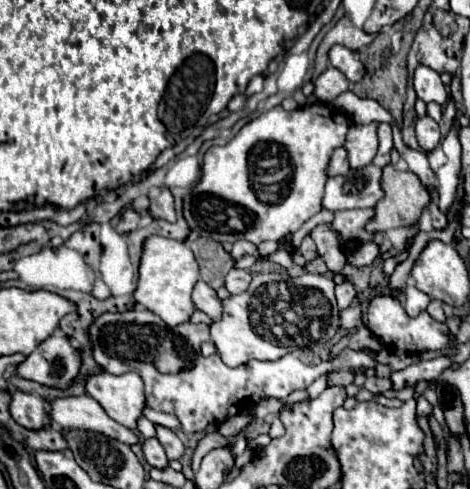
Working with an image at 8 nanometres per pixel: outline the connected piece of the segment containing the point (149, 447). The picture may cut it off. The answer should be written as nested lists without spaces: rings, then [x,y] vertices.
[[[148,438],[142,442],[142,450],[144,450],[144,456],[148,460],[150,466],[156,466],[156,468],[164,468],[168,466],[168,458],[164,454],[164,448],[162,444],[158,442],[158,438]]]

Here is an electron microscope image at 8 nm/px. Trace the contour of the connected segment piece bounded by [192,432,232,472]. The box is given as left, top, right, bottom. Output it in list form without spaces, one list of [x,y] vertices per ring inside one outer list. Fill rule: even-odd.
[[[212,432],[212,434],[208,434],[204,440],[200,440],[198,448],[194,450],[194,460],[192,460],[194,472],[198,470],[200,460],[202,460],[210,450],[214,450],[214,448],[218,448],[218,446],[226,446],[226,444],[230,444],[230,442],[232,442],[232,438],[224,438],[224,436],[220,436],[218,432]]]

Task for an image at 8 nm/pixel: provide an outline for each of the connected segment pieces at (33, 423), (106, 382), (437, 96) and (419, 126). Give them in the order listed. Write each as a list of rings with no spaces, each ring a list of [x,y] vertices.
[[[14,390],[12,400],[10,400],[10,414],[20,426],[24,426],[28,430],[40,430],[40,428],[48,426],[46,400],[42,396]]]
[[[104,370],[86,378],[86,394],[90,394],[106,414],[126,428],[136,428],[136,420],[144,408],[144,386],[136,372],[112,376]]]
[[[420,64],[414,72],[414,90],[416,90],[418,98],[424,102],[444,104],[448,100],[448,90],[442,84],[440,74],[424,64]]]
[[[428,114],[418,118],[418,122],[416,122],[416,138],[418,138],[418,144],[420,144],[420,148],[424,152],[432,152],[434,148],[440,146],[440,128]]]

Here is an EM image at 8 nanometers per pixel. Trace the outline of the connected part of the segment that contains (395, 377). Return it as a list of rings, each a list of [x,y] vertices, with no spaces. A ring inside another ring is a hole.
[[[446,356],[440,358],[432,358],[432,360],[424,360],[418,364],[412,364],[400,372],[392,372],[390,382],[392,382],[392,390],[400,392],[408,386],[414,386],[416,382],[428,382],[428,380],[436,380],[452,362]]]

